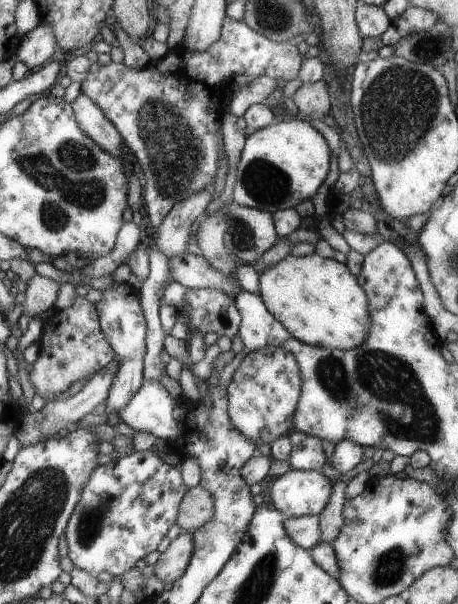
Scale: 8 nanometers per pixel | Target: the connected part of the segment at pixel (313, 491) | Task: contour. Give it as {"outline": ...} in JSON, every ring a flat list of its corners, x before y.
{"outline":[[289,468,279,477,267,480,270,504,289,517,320,513,330,495,330,483,316,470]]}

